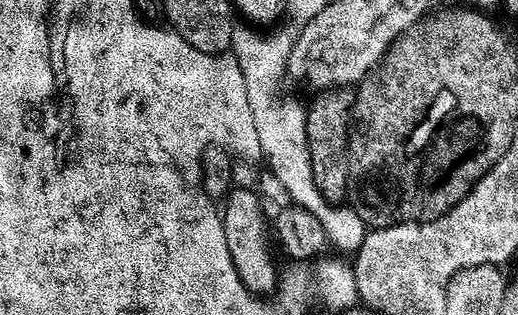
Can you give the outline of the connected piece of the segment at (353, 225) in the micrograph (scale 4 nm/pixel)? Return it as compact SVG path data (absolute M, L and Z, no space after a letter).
M234 28L232 56L236 57L239 67L243 71L243 79L247 83L247 95L251 103L251 111L255 119L255 127L259 131L259 143L261 144L261 157L269 160L267 165L268 172L273 173L276 178L287 187L292 204L298 209L305 209L321 223L325 231L326 238L333 237L357 237L361 239L366 236L367 227L363 219L353 212L349 207L336 207L334 204L325 200L325 197L315 187L315 173L311 167L311 153L309 151L309 136L305 127L306 106L300 105L297 101L280 101L279 98L273 97L277 93L277 84L281 81L281 76L286 76L289 67L289 56L293 54L294 38L284 37L283 34L277 33L274 37L264 37L261 33L252 33L249 29Z

